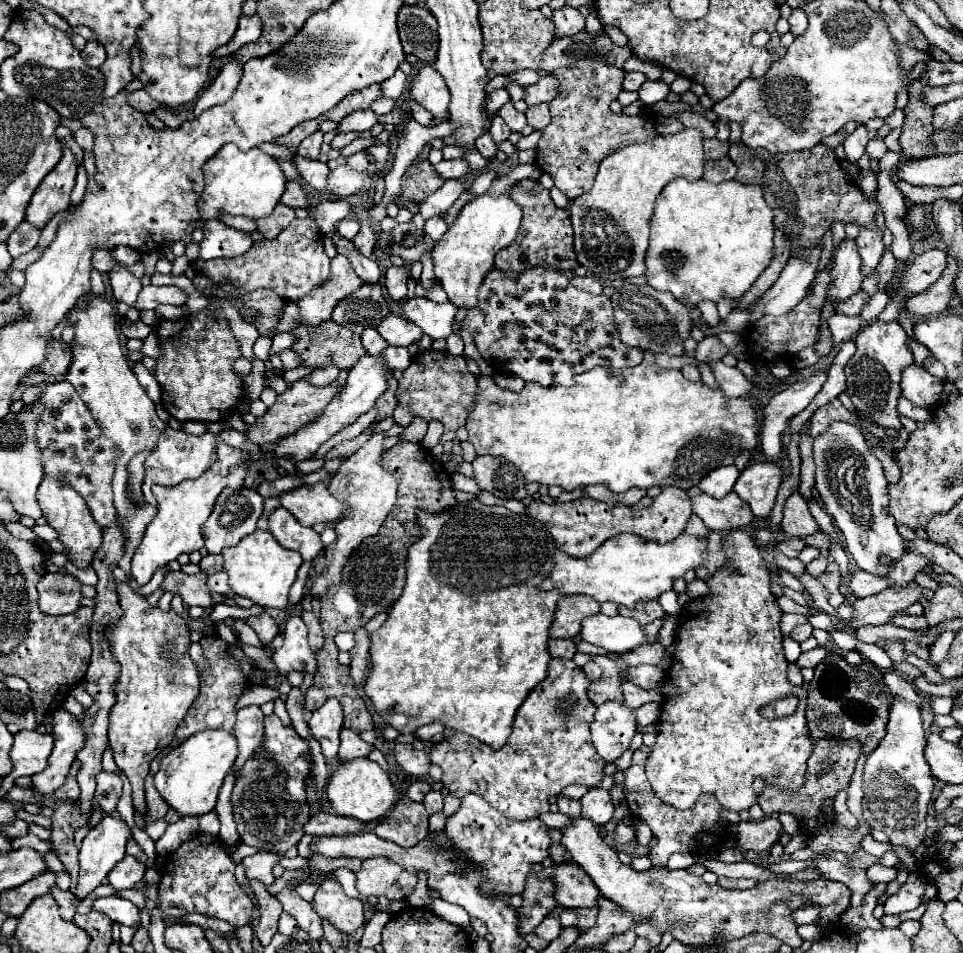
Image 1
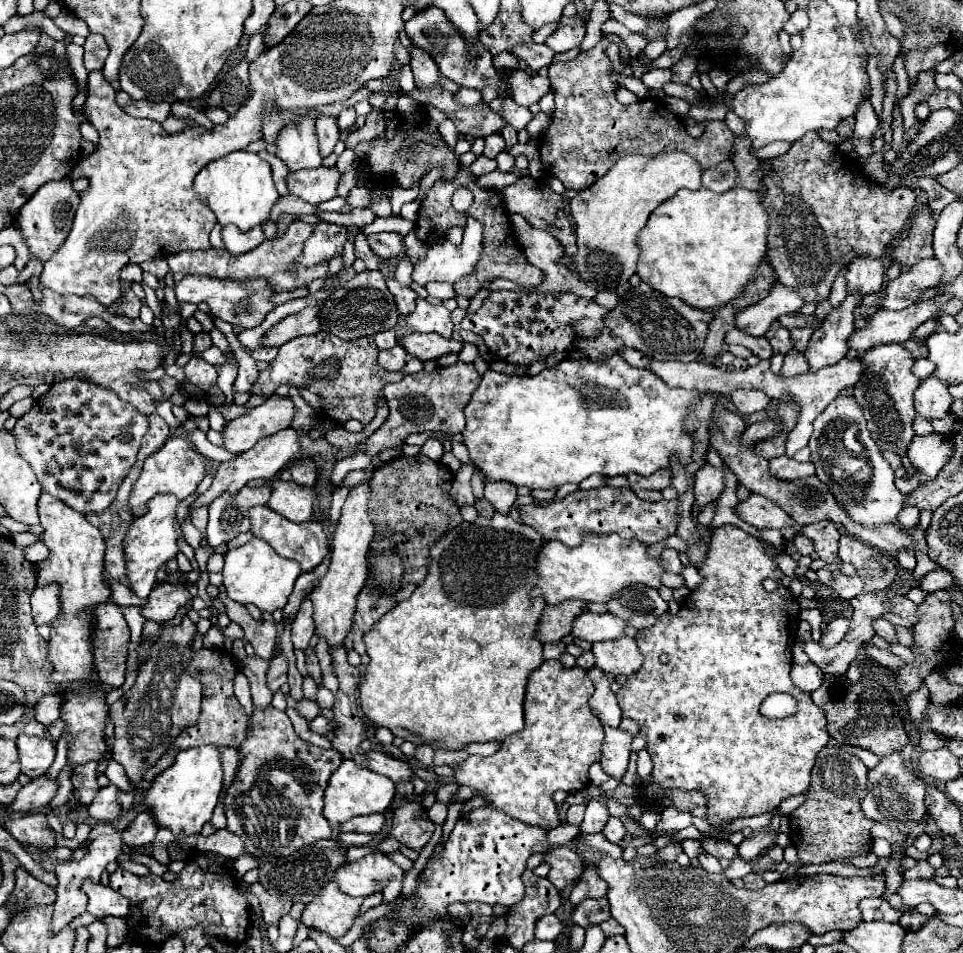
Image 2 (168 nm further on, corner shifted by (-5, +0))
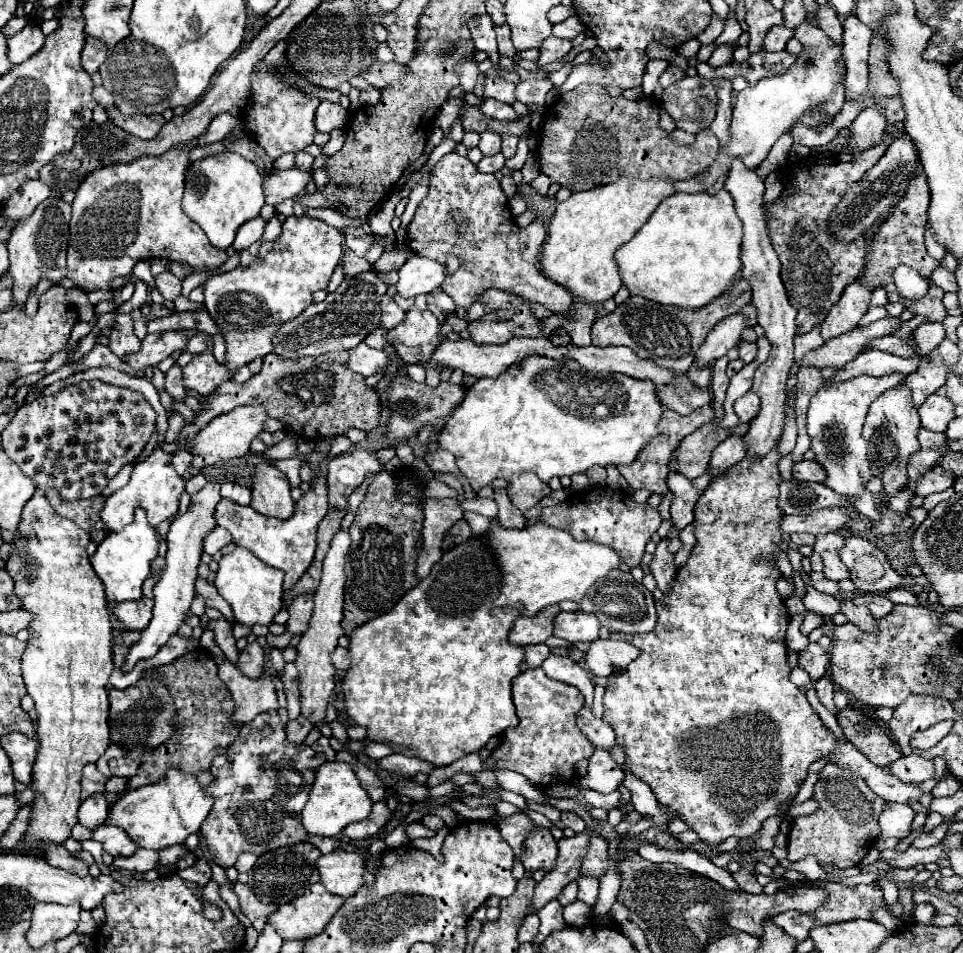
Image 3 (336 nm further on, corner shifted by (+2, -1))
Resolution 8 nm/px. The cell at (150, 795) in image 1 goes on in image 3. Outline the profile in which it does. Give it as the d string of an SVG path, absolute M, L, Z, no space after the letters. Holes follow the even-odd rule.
M102 825L92 831L92 839L100 841L104 845L104 851L108 851L114 857L130 857L138 849L132 839L128 839L126 831L120 831L116 825Z

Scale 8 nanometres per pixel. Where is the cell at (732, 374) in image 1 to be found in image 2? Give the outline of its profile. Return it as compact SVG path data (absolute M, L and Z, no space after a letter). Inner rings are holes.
M735 390L731 398L733 398L735 408L741 414L753 414L753 412L765 410L767 404L771 402L771 398L759 390Z

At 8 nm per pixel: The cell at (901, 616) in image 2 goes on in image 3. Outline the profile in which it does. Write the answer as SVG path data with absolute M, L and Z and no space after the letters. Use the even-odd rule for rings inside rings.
M860 595L852 601L854 601L854 605L866 605L870 609L870 613L874 615L874 619L882 619L884 615L888 615L894 609L894 603L890 599L886 599L884 595Z

